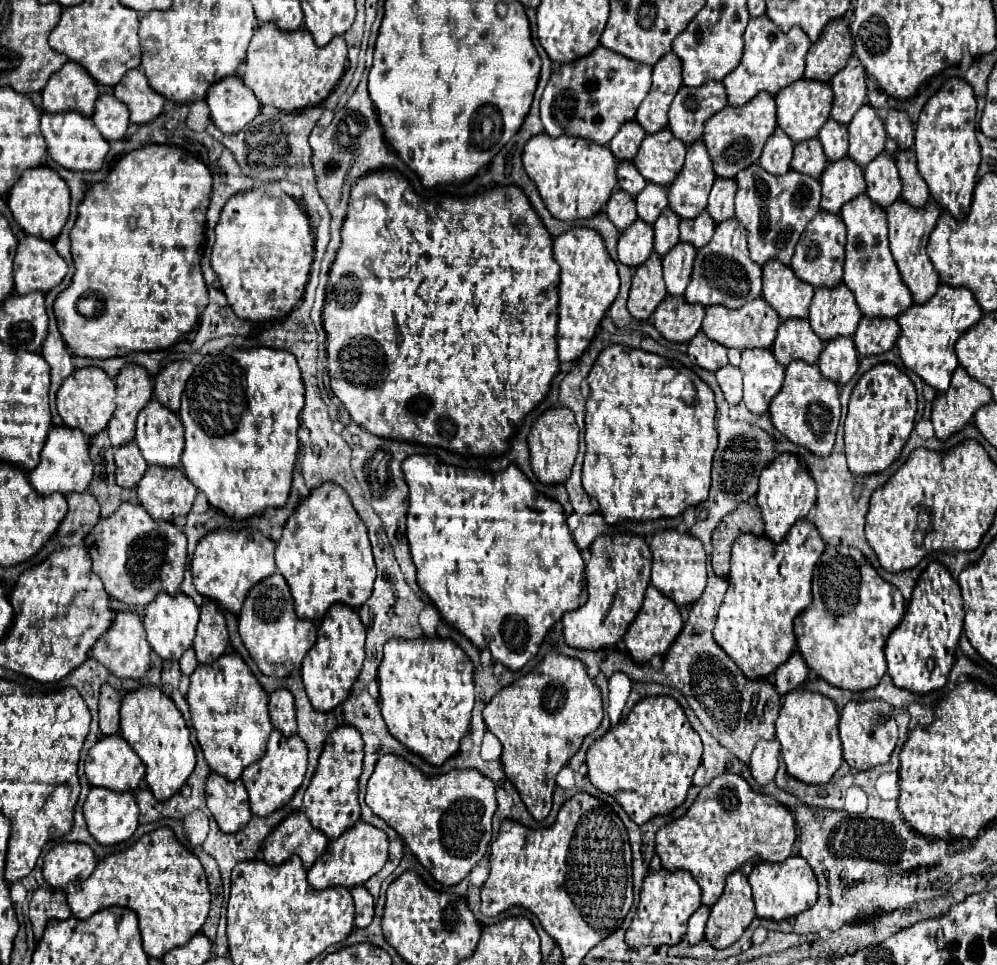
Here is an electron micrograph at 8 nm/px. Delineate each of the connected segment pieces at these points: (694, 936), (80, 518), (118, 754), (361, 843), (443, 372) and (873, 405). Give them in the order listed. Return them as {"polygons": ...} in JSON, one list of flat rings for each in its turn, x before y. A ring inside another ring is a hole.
{"polygons":[[[700,906,700,910,694,916,690,916,688,932,686,932,686,942,688,944,698,944,704,938,706,918,708,918,708,908,706,906]],[[80,492,68,498,68,514,58,528,58,538,64,546,84,544,86,536,92,532,100,520,100,504,90,492]],[[120,734,100,738,86,758,86,778,90,786,102,786,116,792,138,790,144,770,142,760]],[[356,822,352,830,344,832,344,836,340,836,338,840,332,840,324,852,324,856,320,856,316,860,316,864,308,870,308,882,312,888,316,890,324,890,324,888,332,888,332,886,342,886,342,888,354,888,354,886,362,886,368,878,372,878,374,874,378,874,382,870,382,866,388,860,388,838,382,830,374,828,368,822]],[[380,170,380,172,370,172,370,176,366,176,364,180,358,180,352,186,350,192,350,202,348,202,348,214,346,220,342,224,342,246,336,254,336,260,332,264,330,270,330,280,328,280,328,296,326,296,326,304,322,310,322,318,324,318,324,330,326,330,326,350,328,350,328,374,330,374,330,388,334,392,334,396,342,402,342,406,348,410,350,418,362,426,364,430,380,436,380,438,390,438,390,440,398,440,398,442,412,442,412,444,426,444,426,446,438,446,462,456,502,456,508,446,512,436,516,434,516,428,520,428,522,418,526,418,548,394,550,394,550,384,552,378,558,374,558,352,556,352,556,332,558,332,558,282,560,282,560,266,554,260,552,254,552,236,548,234,548,230,544,228,544,224,540,224,540,218,536,216,532,204,528,204,528,198,524,196,524,192,520,192,520,188,516,186,496,186,492,190,468,196,468,198,444,198,444,206,438,204,428,204,422,198,418,198,418,194,412,190,412,186,408,184,408,180,398,172,398,170]],[[878,364,870,368,852,390,848,402,848,416,844,422,848,468,856,476,878,474,886,470,902,452,914,428,916,416,916,388,910,378,894,364]]]}

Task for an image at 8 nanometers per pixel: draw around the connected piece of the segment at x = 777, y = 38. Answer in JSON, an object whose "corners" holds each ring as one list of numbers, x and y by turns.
{"corners":[[768,16,750,18,744,40,746,46,740,66,722,80,730,106,744,106,758,92,770,92,774,96,782,88,802,78,806,66,806,52,812,42,808,40,808,36,804,36,804,32,800,32,800,28,790,28,788,34,784,34,776,28,776,24,772,24,772,20,768,20]]}

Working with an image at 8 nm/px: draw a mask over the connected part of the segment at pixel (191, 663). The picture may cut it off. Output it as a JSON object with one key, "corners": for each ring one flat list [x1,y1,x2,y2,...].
{"corners":[[186,650,186,652,182,654,182,658,180,658,180,670,182,670,182,674,190,676,196,666,198,666,198,660,196,660,194,652,192,652,192,650]]}

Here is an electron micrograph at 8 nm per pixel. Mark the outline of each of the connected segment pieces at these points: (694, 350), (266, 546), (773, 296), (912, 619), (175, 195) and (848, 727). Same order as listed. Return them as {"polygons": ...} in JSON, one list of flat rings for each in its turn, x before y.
{"polygons":[[[702,330,688,342,688,356,696,366,700,366,704,370,712,370,712,372,716,372,718,368,728,364,726,348,722,344,710,340]],[[214,530,198,542,192,558,192,578,198,594,218,602,224,610,236,616,240,614,250,588,274,572,274,542,258,530]],[[772,260,772,264,766,264,762,270,762,298,778,312,778,316,782,320,806,318,814,288,808,282,796,278,790,266,776,264,776,260]],[[932,562,918,578,910,606,900,626,890,634,886,642,886,664,894,684,916,694,940,690,946,684,948,672,952,668,962,624,964,606,960,586,942,564]],[[150,144,144,146,136,152,130,152,118,160,118,164,112,168,108,178,100,184,94,184,84,200,80,202,78,208,78,220,76,228,72,228,72,258,74,258,74,278,72,284,56,298,54,302,54,312,58,318,58,330,70,348,74,356,86,356,86,358,114,358,114,356,126,356,130,352,156,352,156,350,166,350,180,342,198,322,200,312,204,310,204,304,208,304,208,292,200,268,200,244,204,240,204,220,206,220,206,210,210,204,210,194,212,194,212,174,204,162,188,154,186,150,170,144]],[[880,700,848,702,840,712,840,738,844,748,844,760,852,770,864,772,878,764,886,764,898,742,898,726,894,720,894,708]]]}

